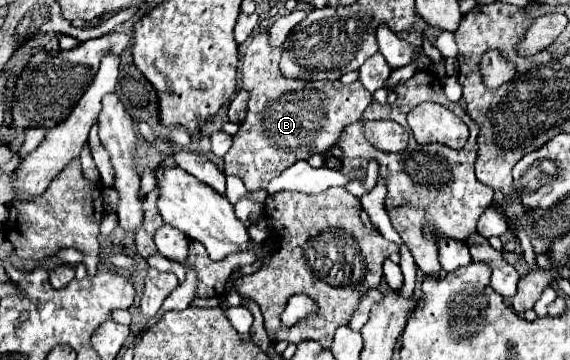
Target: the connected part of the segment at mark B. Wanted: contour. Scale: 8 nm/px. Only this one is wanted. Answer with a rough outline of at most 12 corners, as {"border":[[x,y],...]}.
{"border":[[248,43],[248,115],[224,173],[248,191],[326,153],[372,95],[358,81],[282,77],[282,47]]}

